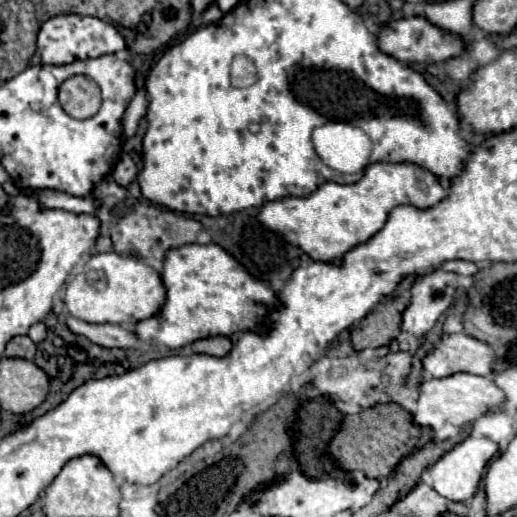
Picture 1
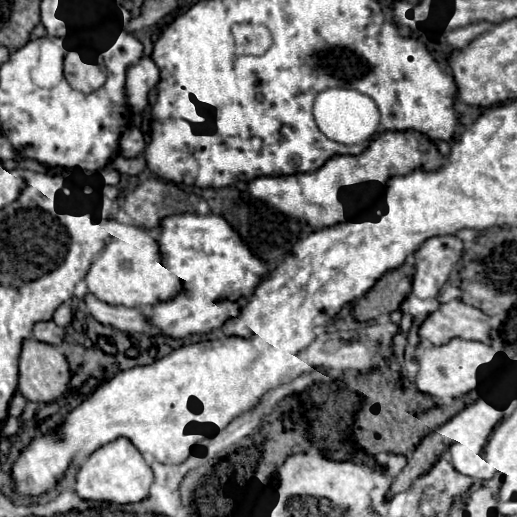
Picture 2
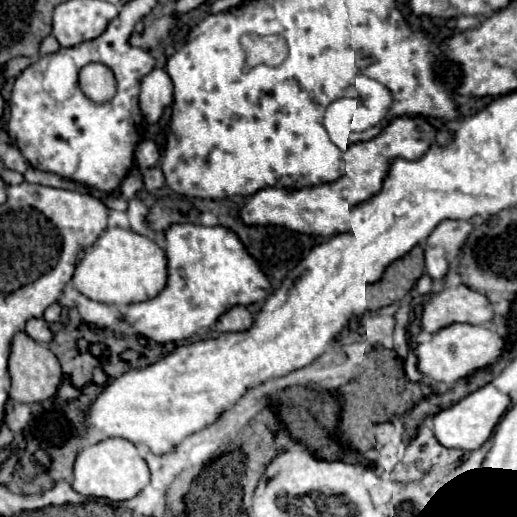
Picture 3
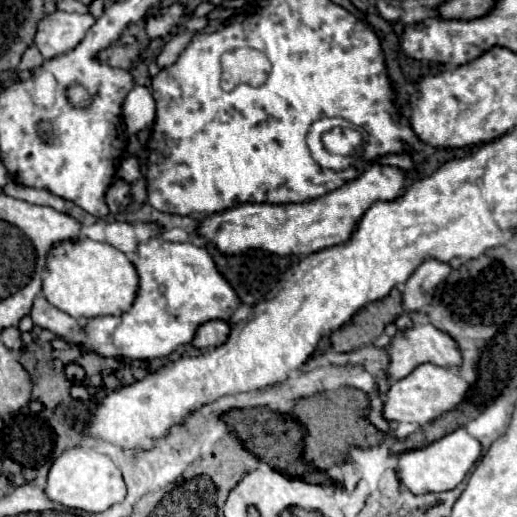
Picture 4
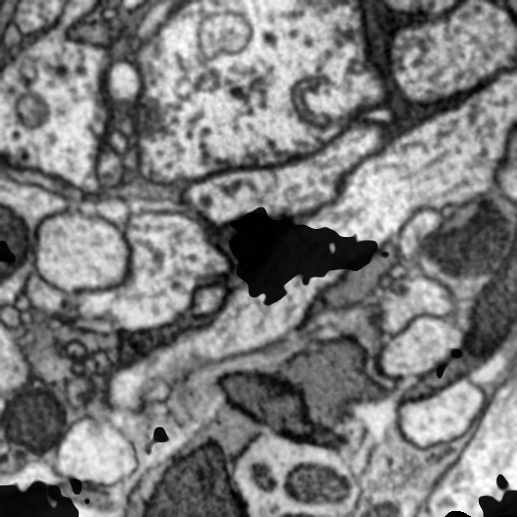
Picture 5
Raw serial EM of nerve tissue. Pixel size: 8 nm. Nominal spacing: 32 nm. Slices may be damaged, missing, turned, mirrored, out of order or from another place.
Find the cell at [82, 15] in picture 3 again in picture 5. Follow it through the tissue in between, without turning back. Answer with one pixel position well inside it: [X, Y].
[41, 10]

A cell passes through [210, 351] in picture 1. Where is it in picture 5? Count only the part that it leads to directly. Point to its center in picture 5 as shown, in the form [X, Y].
[210, 300]

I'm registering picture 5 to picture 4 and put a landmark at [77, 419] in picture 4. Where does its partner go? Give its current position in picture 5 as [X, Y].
[82, 395]

